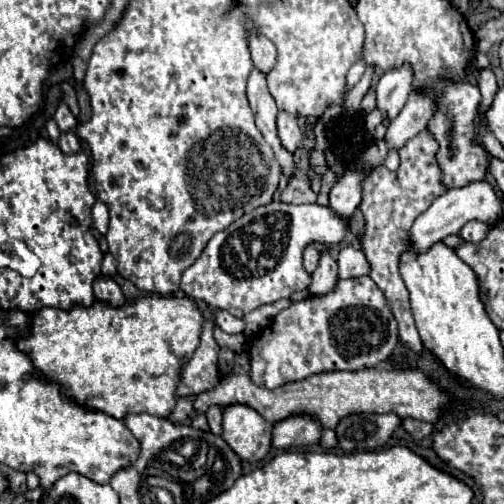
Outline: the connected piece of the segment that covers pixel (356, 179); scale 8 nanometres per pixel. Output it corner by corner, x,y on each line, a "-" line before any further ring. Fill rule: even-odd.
345,172
341,180
337,180
337,184
331,188
329,192
329,208
339,214
343,220
351,218
353,210
359,206
361,202
361,172

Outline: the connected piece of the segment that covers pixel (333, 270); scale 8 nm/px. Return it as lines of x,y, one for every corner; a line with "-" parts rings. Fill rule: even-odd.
327,250
321,252
321,262
319,262
319,268
311,274
311,286
309,286
309,294
313,296
323,296
323,294
329,294
337,288
337,282
339,282
339,268
337,268
337,262
329,256

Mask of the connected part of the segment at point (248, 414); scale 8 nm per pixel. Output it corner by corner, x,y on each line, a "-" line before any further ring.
243,404
223,410
223,440
243,462
259,462
271,450
273,426

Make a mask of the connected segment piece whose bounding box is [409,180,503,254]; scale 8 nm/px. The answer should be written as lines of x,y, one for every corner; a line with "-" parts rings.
481,180
475,184
469,184
467,188
449,188
443,196
439,196
411,226
411,250
415,254
427,252
433,244
441,242
449,234
457,234
463,224
469,220
479,220
479,222
497,222
501,218
501,202
495,196
495,190
491,188
489,182

